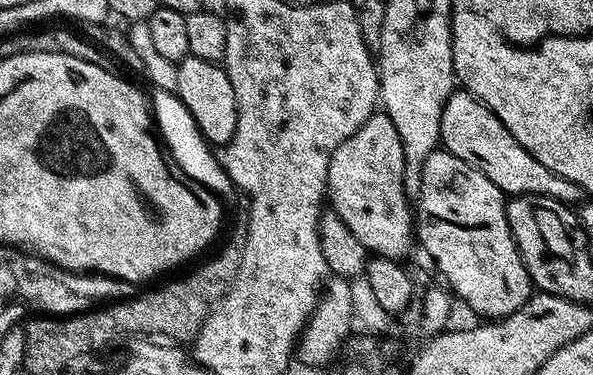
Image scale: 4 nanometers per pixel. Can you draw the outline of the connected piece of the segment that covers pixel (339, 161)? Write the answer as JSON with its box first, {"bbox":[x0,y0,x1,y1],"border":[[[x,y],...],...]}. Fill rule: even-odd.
{"bbox":[326,114,414,261],"border":[[[373,114],[355,134],[342,142],[342,146],[338,146],[338,150],[334,150],[328,167],[326,200],[331,211],[336,212],[346,226],[350,226],[354,238],[358,238],[358,242],[362,242],[372,256],[403,261],[412,244],[414,248],[414,212],[404,193],[402,142],[398,138],[398,130],[394,130],[394,122],[390,122],[388,116]]]}

